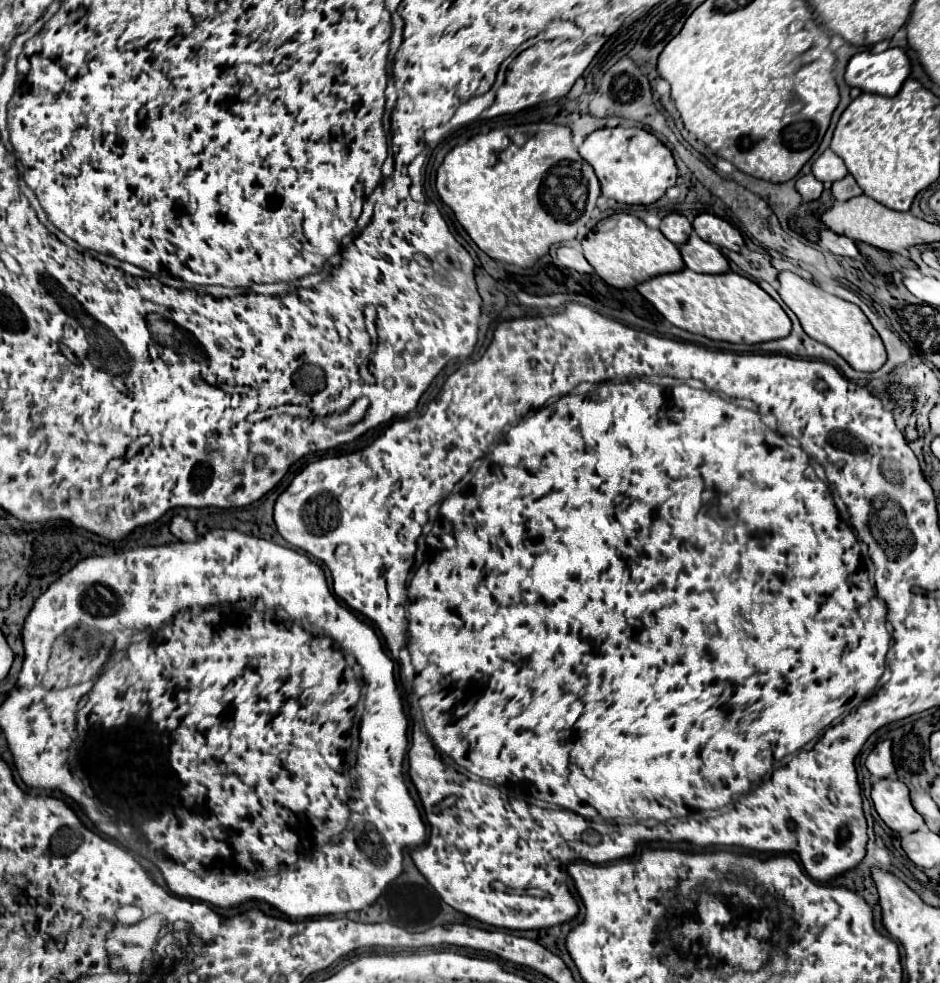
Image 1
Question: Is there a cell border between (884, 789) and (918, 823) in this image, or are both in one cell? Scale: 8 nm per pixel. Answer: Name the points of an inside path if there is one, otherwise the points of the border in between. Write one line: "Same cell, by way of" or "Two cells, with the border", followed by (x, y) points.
Same cell, by way of (895, 811)

